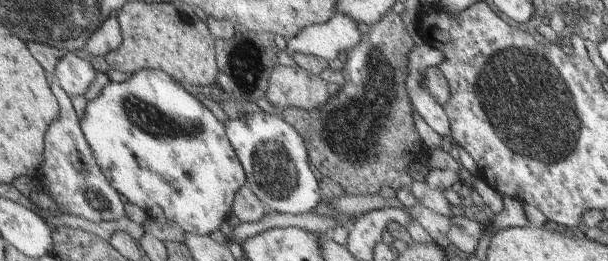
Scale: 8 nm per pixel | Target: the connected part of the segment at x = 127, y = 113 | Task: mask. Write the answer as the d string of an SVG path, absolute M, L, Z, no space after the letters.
M150 68L126 81L106 84L97 97L87 101L81 128L101 172L126 201L143 209L148 217L174 221L184 233L205 236L218 229L230 213L232 197L244 183L245 170L222 124L169 74Z

